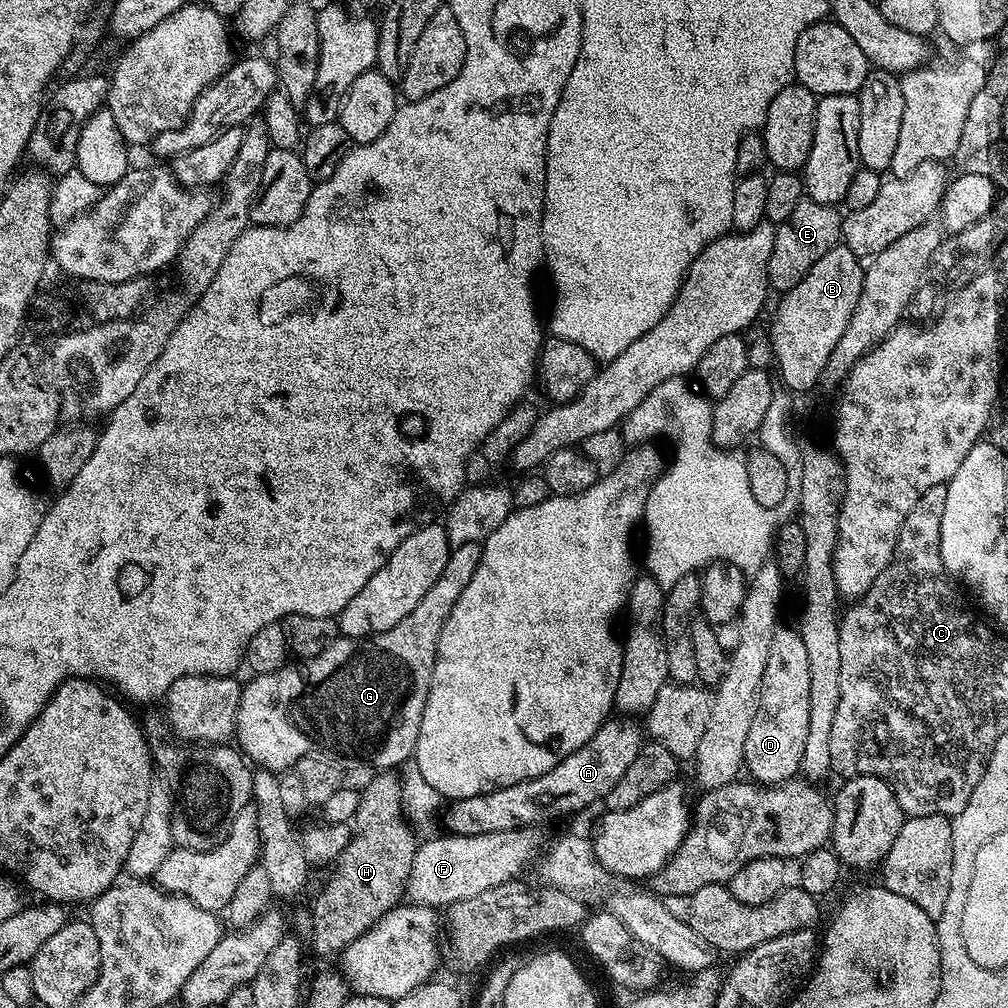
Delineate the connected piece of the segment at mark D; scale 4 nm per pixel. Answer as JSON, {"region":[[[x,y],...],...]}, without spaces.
{"region":[[[778,626],[759,687],[754,719],[746,736],[744,763],[757,783],[779,786],[793,779],[801,764],[810,722],[810,662],[797,629]]]}

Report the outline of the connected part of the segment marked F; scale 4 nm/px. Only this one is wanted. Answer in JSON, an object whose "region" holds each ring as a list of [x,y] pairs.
{"region":[[[539,827],[511,828],[494,834],[478,834],[477,836],[443,834],[444,836],[436,836],[433,840],[426,841],[425,844],[423,841],[417,847],[414,862],[410,866],[406,885],[407,899],[413,904],[425,904],[428,908],[444,910],[449,904],[466,898],[474,898],[474,894],[482,894],[494,886],[502,886],[515,881],[519,877],[516,875],[520,870],[526,867],[532,859],[532,863],[537,859],[538,853],[541,851],[540,832]]]}

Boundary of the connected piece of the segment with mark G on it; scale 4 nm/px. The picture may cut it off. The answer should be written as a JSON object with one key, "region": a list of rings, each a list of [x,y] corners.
{"region":[[[467,542],[451,549],[446,558],[446,570],[442,570],[438,582],[426,590],[422,602],[418,602],[398,626],[390,626],[390,630],[367,636],[364,640],[340,636],[314,658],[299,663],[289,662],[270,674],[253,675],[252,681],[240,689],[234,733],[239,751],[253,765],[277,774],[284,774],[287,768],[288,771],[295,769],[304,756],[323,756],[333,762],[349,760],[352,764],[373,764],[376,770],[396,770],[411,761],[432,681],[438,634],[442,634],[442,626],[446,618],[450,618],[454,602],[462,598],[462,590],[470,586],[478,562],[482,562],[479,543]]]}

